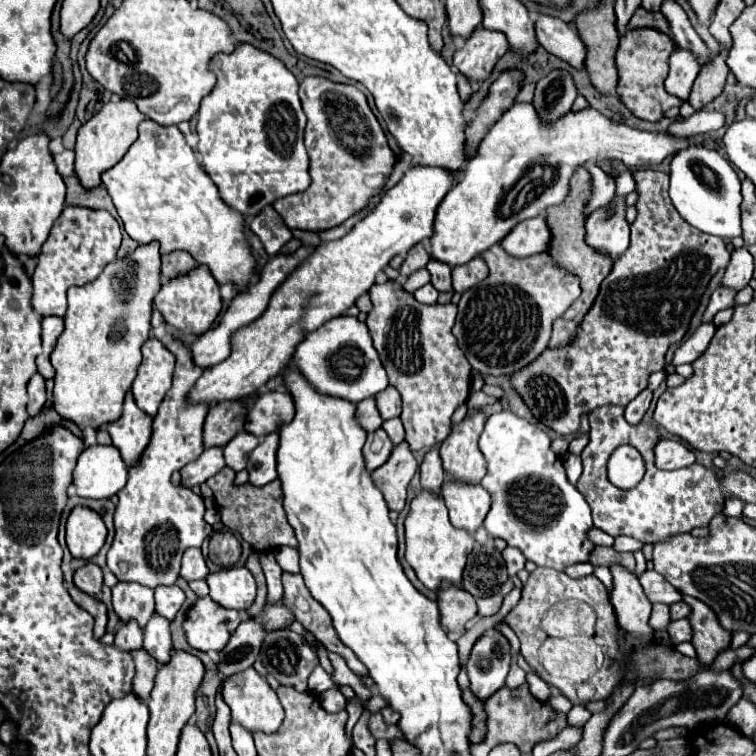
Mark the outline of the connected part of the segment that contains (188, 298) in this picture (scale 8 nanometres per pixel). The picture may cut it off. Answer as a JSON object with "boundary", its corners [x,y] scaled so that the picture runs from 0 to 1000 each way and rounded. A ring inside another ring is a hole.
{"boundary":[[[259,353],[251,364],[230,369],[230,374],[217,374],[209,390],[204,393],[204,406],[212,411],[217,425],[230,435],[251,435],[257,443],[267,443],[280,433],[288,414],[294,411],[291,380],[280,369],[278,358],[272,358],[270,353]]]}

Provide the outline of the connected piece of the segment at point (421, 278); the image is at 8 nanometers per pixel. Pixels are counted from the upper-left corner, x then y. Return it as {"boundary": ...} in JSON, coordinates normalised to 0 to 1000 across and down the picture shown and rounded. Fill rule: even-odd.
{"boundary":[[[556,356],[548,364],[542,364],[537,372],[532,372],[532,382],[540,388],[548,388],[553,380],[558,380],[566,372],[569,372],[569,361],[563,356]]]}

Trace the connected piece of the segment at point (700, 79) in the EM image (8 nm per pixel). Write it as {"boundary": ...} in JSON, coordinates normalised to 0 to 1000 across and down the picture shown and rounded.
{"boundary":[[[955,67],[950,75],[944,75],[939,81],[939,89],[926,91],[926,97],[918,107],[913,131],[910,131],[910,136],[921,147],[931,144],[937,136],[942,136],[958,120],[960,99],[963,99],[963,89],[960,89],[958,78],[960,78],[960,67]]]}

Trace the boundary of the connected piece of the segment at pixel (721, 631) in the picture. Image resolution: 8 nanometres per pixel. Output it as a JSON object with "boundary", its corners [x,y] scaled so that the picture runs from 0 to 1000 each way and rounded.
{"boundary":[[[907,787],[905,795],[913,798],[913,803],[915,803],[915,813],[910,816],[915,829],[918,829],[915,853],[923,861],[926,877],[939,882],[944,877],[947,866],[955,858],[966,856],[968,837],[950,824],[950,816],[944,813],[944,808],[937,800],[931,800],[929,795],[923,795],[918,790],[910,790],[910,787]]]}

